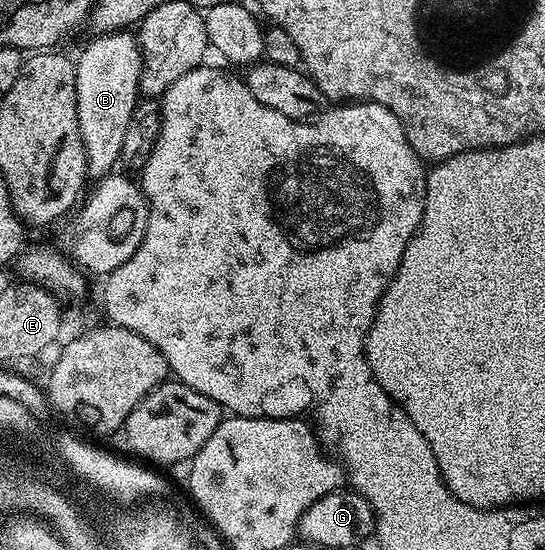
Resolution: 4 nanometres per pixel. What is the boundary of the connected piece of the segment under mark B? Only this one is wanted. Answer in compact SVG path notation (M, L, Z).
M131 31L100 33L80 51L75 61L77 75L77 123L87 156L87 176L92 182L116 172L120 164L125 131L136 105L141 100L139 80L143 70L143 52Z

